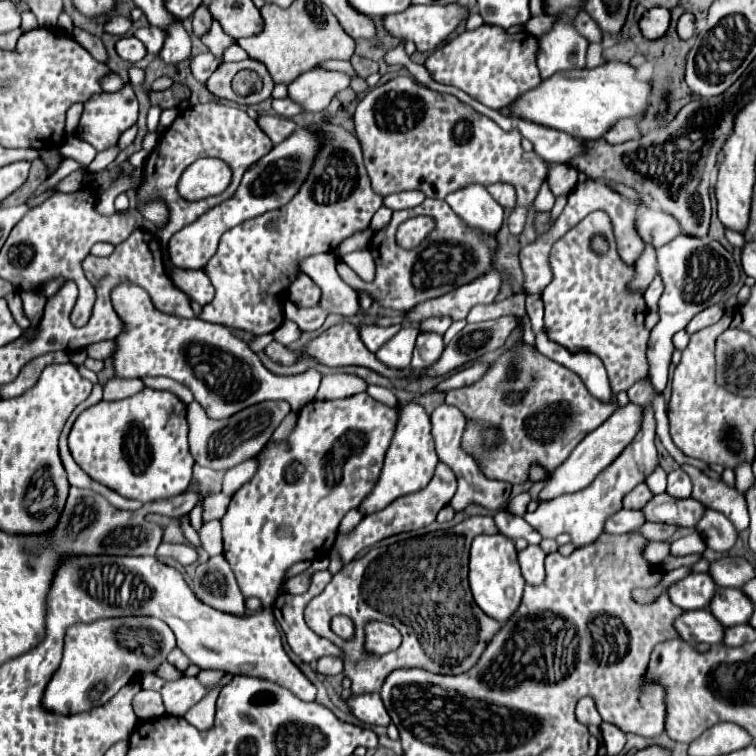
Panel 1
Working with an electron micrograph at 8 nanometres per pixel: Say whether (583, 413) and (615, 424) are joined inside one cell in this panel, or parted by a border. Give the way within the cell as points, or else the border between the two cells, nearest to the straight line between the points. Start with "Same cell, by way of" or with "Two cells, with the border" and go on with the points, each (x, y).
Two cells, with the border (550, 473), (555, 471), (555, 468), (559, 467), (571, 455), (577, 444), (587, 434), (596, 430), (620, 406)

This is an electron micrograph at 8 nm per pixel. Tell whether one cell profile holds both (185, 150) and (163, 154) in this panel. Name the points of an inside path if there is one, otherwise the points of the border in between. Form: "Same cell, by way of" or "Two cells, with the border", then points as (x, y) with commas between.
Same cell, by way of (174, 152)

